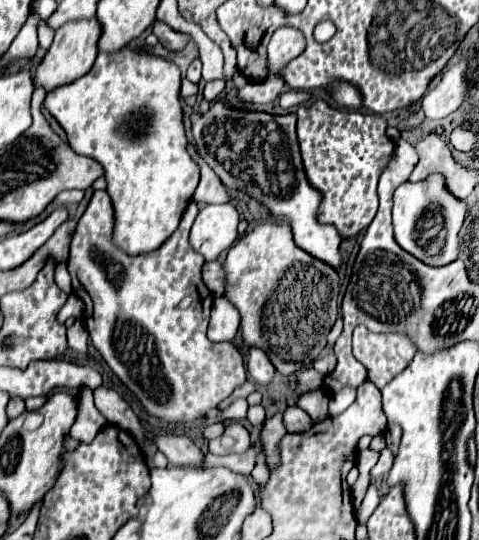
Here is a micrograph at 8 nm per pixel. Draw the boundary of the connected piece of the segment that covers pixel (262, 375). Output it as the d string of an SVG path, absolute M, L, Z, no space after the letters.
M249 348L249 356L247 356L247 372L249 376L261 384L267 386L271 384L273 376L275 376L275 368L271 364L271 360L265 356L265 352L261 352L259 348Z

